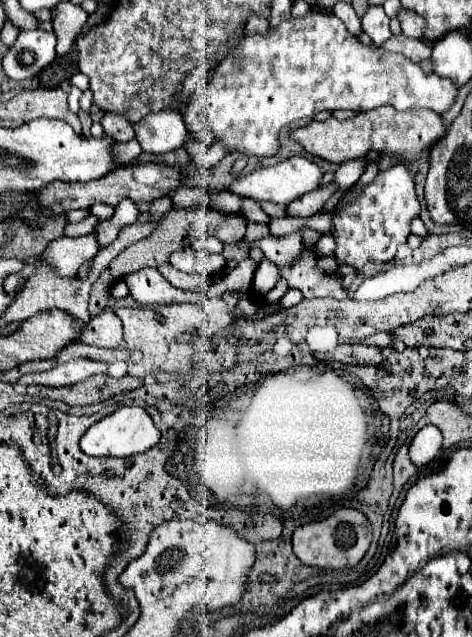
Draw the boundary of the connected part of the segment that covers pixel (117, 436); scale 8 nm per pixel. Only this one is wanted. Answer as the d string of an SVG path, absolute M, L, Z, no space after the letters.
M120 407L114 413L96 421L80 439L80 449L94 457L130 457L148 451L160 441L160 431L142 407Z

